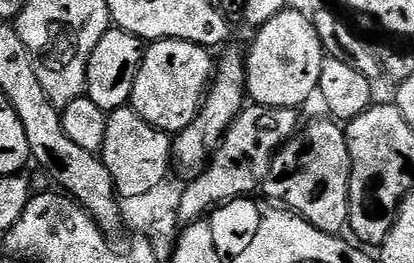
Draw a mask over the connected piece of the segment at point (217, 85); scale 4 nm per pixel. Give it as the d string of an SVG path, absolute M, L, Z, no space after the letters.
M226 55L217 64L213 80L206 92L206 98L202 100L202 108L198 116L188 125L188 129L177 132L172 143L172 159L182 171L194 171L201 173L206 170L206 164L222 141L223 135L230 127L230 122L238 116L244 106L246 93L246 64L243 56Z

